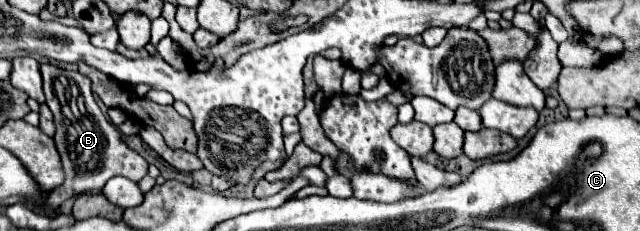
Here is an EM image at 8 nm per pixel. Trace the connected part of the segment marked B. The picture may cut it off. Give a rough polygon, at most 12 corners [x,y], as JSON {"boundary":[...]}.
{"boundary":[[42,64],[54,142],[66,174],[48,194],[102,192],[140,182],[148,162],[120,140],[78,70]]}

